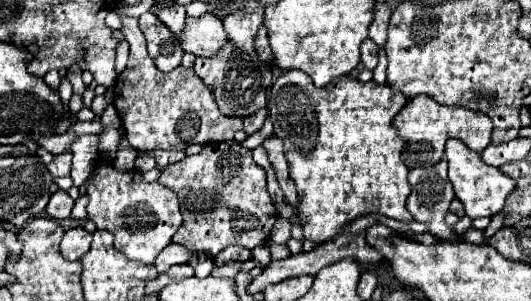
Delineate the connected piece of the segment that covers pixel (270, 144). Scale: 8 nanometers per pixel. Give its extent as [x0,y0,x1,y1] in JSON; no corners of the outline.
[261,135,297,207]

